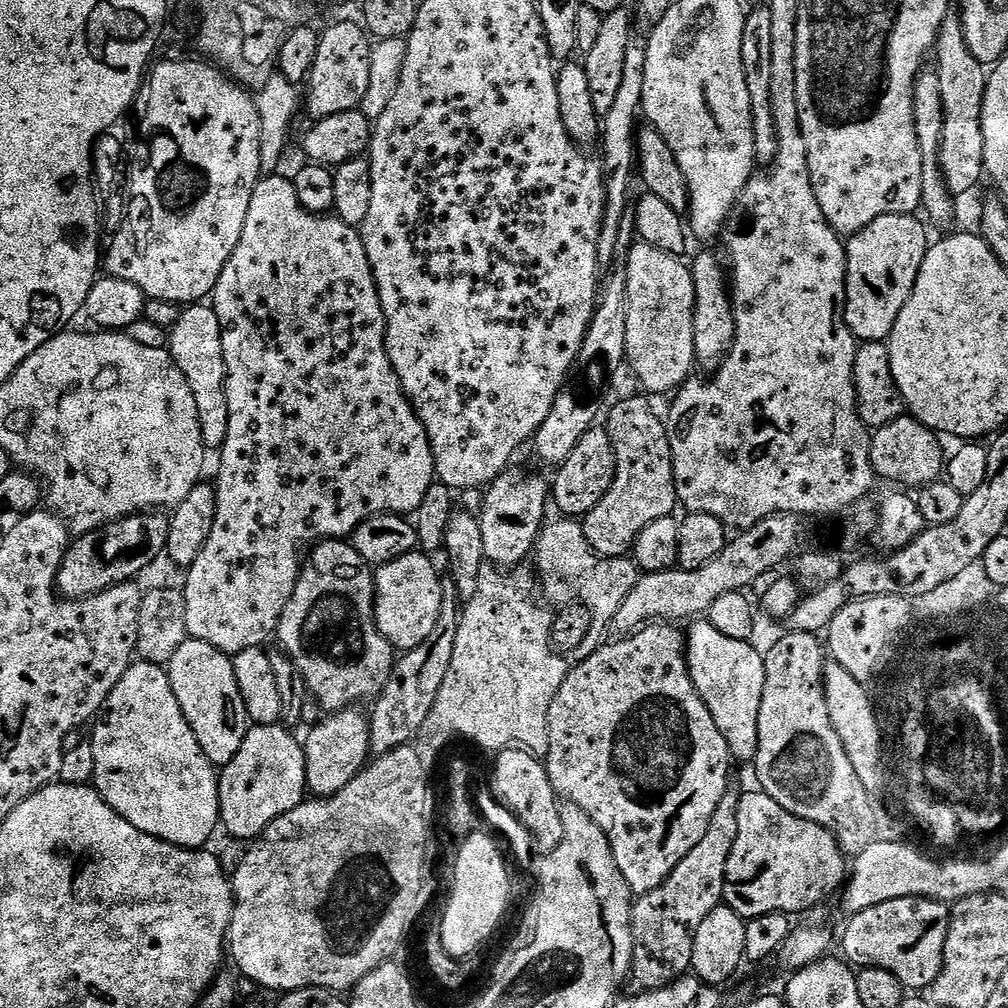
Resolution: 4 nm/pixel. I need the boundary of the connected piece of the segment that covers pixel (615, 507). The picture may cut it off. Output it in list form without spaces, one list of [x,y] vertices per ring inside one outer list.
[[[635,394],[617,399],[606,421],[616,463],[614,482],[602,502],[582,518],[586,542],[597,556],[627,557],[636,547],[638,534],[642,534],[650,522],[672,516],[678,508],[668,429],[643,398]]]

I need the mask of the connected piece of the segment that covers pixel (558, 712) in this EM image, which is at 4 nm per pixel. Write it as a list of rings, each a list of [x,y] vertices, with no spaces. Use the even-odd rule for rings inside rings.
[[[653,622],[623,638],[616,638],[613,644],[611,642],[605,643],[589,657],[581,659],[577,668],[575,666],[569,671],[568,677],[562,682],[561,689],[558,690],[554,702],[550,705],[549,752],[546,759],[550,782],[557,794],[563,797],[567,803],[581,808],[606,834],[606,838],[610,842],[610,850],[614,854],[614,862],[618,866],[622,878],[626,878],[628,888],[637,897],[642,897],[658,886],[662,886],[666,882],[666,878],[676,869],[678,862],[682,862],[682,858],[686,858],[686,854],[690,854],[690,850],[694,850],[694,846],[698,846],[698,842],[702,842],[702,838],[714,818],[714,810],[718,808],[718,802],[730,790],[730,784],[728,784],[728,764],[730,765],[728,743],[726,738],[722,738],[706,702],[702,702],[702,698],[690,678],[686,655],[686,636],[683,631],[679,632],[676,628],[679,627],[672,622]]]

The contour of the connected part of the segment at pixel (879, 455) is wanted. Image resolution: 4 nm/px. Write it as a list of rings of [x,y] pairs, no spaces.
[[[911,415],[899,416],[894,422],[875,429],[871,433],[872,445],[870,446],[870,462],[872,471],[881,481],[893,480],[896,484],[909,484],[912,490],[919,490],[928,484],[935,484],[946,472],[946,451],[940,445],[941,437],[931,432],[926,426],[922,426],[913,420]]]

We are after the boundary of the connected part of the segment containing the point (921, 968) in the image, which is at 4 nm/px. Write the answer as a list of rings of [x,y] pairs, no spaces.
[[[894,898],[894,902],[882,902],[878,906],[870,906],[870,910],[862,910],[851,917],[844,928],[843,959],[849,965],[861,968],[881,968],[890,970],[904,983],[905,989],[931,989],[944,965],[944,947],[948,937],[949,905],[939,900],[923,900],[918,898]]]

